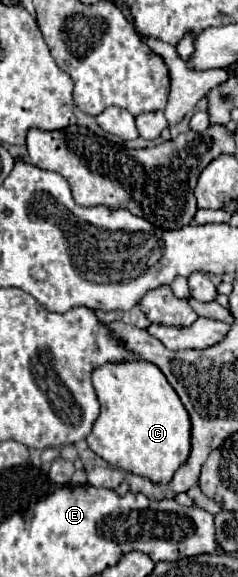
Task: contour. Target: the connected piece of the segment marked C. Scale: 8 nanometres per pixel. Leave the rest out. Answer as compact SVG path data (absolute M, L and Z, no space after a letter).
M134 358L128 362L108 362L92 372L92 384L100 402L100 414L86 438L90 450L114 468L150 478L154 482L170 482L172 474L186 462L190 454L190 416L160 368L152 362Z

